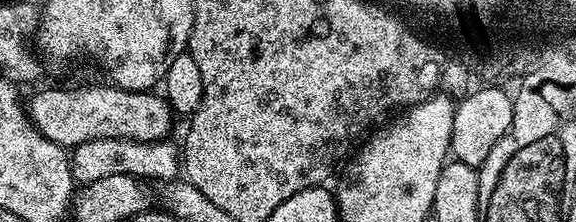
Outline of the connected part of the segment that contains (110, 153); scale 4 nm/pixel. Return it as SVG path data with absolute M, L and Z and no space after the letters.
M100 138L84 142L82 146L72 147L74 183L84 184L103 180L107 176L132 174L138 180L173 180L179 174L179 150L172 146L172 141L133 142L129 138Z

